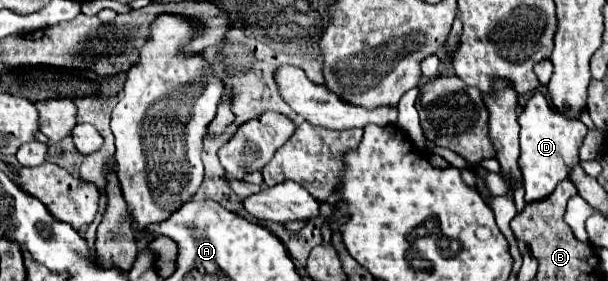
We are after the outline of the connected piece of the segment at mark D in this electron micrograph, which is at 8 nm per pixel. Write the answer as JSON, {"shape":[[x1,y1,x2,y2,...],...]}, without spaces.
{"shape":[[533,92,527,98,523,110,519,110,519,126,521,126,521,158,519,164,523,168,523,188,525,202,539,202,547,198,555,186,567,178,571,166,579,160,577,152,588,132,581,120,567,120,561,112,551,108,549,100,541,92]]}

